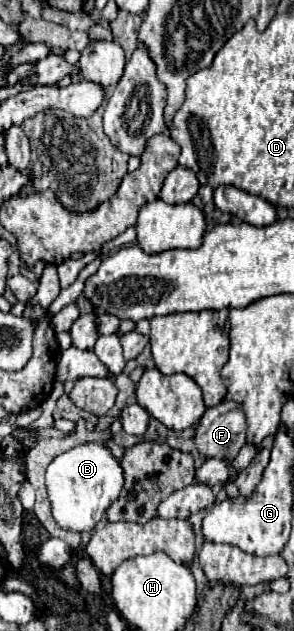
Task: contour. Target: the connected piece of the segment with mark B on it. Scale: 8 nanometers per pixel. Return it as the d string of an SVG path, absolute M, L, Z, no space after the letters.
M103 441L81 443L57 455L47 467L47 495L51 501L53 517L59 527L69 531L91 531L109 509L109 505L119 497L121 489L123 467Z

